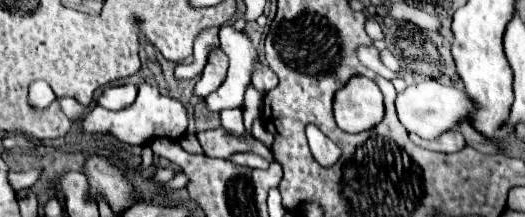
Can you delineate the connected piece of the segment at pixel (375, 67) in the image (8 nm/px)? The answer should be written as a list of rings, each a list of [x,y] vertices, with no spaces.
[[[363,46],[363,48],[359,48],[359,50],[357,50],[357,56],[359,56],[359,60],[361,60],[363,64],[367,64],[367,68],[371,68],[373,72],[377,72],[379,76],[383,76],[383,78],[387,78],[387,80],[397,78],[395,72],[391,72],[387,66],[383,66],[383,62],[381,62],[381,58],[379,58],[379,50],[377,50],[375,46]]]

